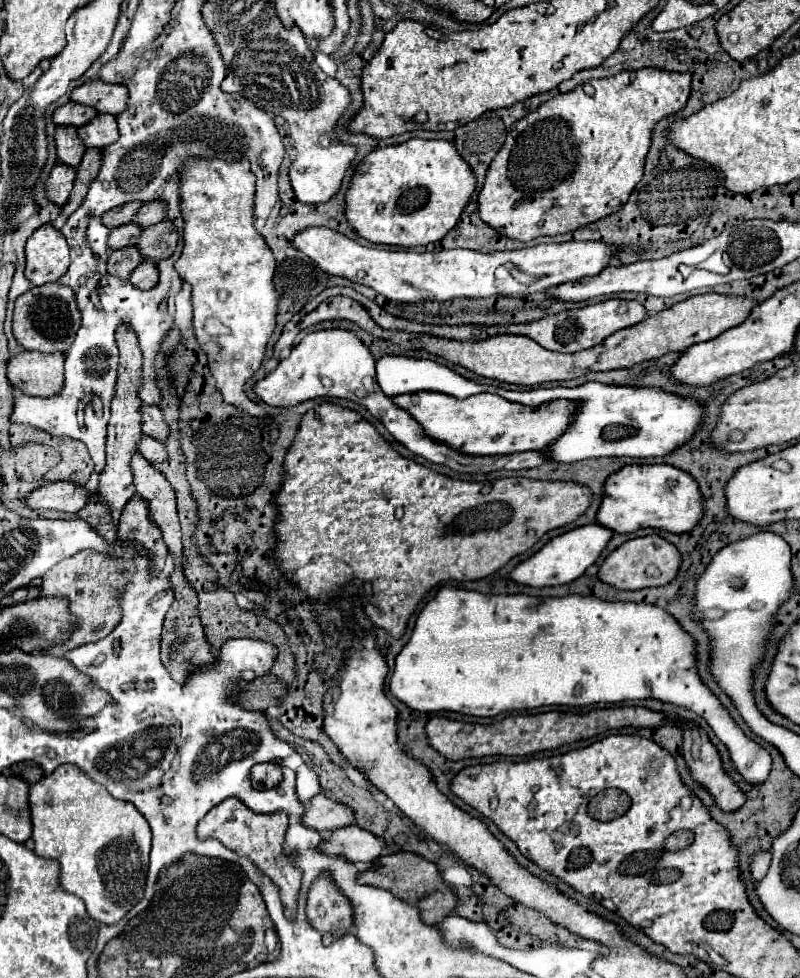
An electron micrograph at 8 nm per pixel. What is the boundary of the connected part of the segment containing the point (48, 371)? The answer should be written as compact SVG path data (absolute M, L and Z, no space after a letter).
M19 352L7 362L7 378L27 396L53 396L63 388L65 354Z

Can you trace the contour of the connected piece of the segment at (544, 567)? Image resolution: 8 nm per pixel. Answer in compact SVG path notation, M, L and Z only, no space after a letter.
M587 524L575 530L569 530L561 536L551 538L541 550L537 550L533 556L525 558L511 570L511 580L521 584L521 586L531 586L531 588L545 588L545 586L559 586L559 584L569 584L575 578L579 578L601 554L601 550L607 546L611 540L613 532L599 526L599 524Z

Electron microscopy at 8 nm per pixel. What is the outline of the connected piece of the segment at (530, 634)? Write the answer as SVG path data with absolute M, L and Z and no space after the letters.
M443 586L437 590L437 594L423 606L423 610L417 616L415 630L411 634L411 640L405 644L405 648L399 652L395 658L395 670L389 680L389 690L395 698L399 698L403 704L407 704L413 710L419 712L459 712L459 714L469 714L469 716L481 716L481 718L493 718L501 712L511 712L511 710L531 710L531 708L541 708L541 706L591 706L591 704L617 704L625 700L641 700L641 698L655 698L665 704L681 706L687 708L701 718L707 720L715 736L721 740L721 744L727 746L733 768L741 774L741 778L753 786L761 786L771 770L771 756L765 748L749 740L743 730L731 720L723 704L713 696L713 692L701 682L697 668L695 668L695 642L685 630L677 624L677 620L667 614L663 608L651 606L651 604L635 604L635 602L603 602L595 596L563 596L563 598L547 598L547 600L537 600L533 596L525 594L481 594L473 590L459 590L453 586Z

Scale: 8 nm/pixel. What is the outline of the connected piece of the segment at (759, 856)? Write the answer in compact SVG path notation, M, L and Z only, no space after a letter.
M761 850L761 852L755 852L753 854L751 864L749 864L749 876L751 876L753 882L759 882L767 874L769 862L771 862L771 852Z

